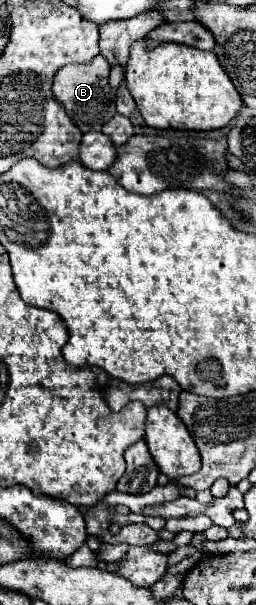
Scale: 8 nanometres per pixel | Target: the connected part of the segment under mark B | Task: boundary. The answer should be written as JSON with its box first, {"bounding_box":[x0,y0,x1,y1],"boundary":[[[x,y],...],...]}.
{"bounding_box":[52,55,116,133],"boundary":[[[96,55],[90,63],[64,65],[54,75],[52,95],[54,95],[56,101],[60,101],[60,105],[68,113],[68,117],[76,123],[76,127],[82,133],[100,131],[102,125],[108,123],[116,115],[116,99],[114,99],[110,81],[108,81],[108,73],[110,73],[108,61],[102,55]]]}

